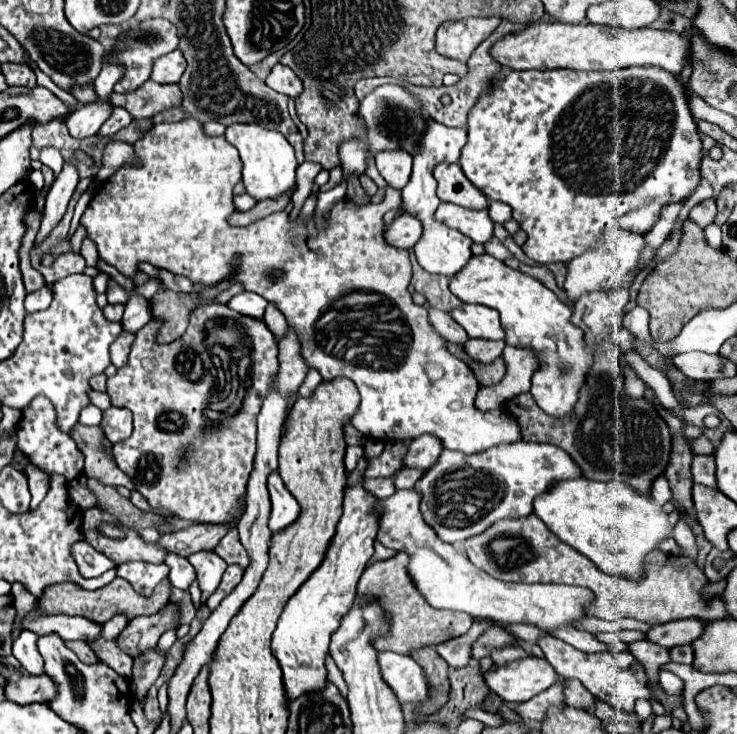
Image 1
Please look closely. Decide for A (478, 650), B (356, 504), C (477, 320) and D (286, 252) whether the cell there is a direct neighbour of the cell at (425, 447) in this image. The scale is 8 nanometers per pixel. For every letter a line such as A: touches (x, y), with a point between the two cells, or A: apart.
A: apart
B: apart
C: apart
D: touches (431, 435)

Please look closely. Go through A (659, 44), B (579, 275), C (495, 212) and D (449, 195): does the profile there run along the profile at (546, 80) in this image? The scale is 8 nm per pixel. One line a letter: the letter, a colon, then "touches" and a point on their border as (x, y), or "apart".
A: touches (595, 70)
B: touches (601, 237)
C: touches (503, 203)
D: touches (471, 182)

